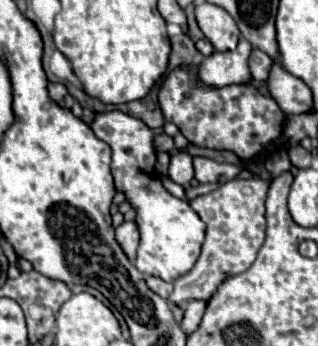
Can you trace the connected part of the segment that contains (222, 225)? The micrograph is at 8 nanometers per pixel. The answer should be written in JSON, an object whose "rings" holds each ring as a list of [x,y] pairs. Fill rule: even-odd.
{"rings":[[[285,150],[275,152],[273,166],[265,164],[269,178],[253,178],[253,180],[229,180],[221,184],[217,190],[193,198],[189,204],[199,214],[199,218],[207,224],[205,242],[201,248],[201,256],[195,262],[195,266],[175,280],[175,290],[169,296],[171,304],[187,304],[193,298],[209,300],[215,294],[215,288],[233,274],[245,272],[253,262],[255,256],[263,244],[263,232],[265,232],[265,198],[269,192],[269,184],[283,172],[291,168],[289,154]]]}

